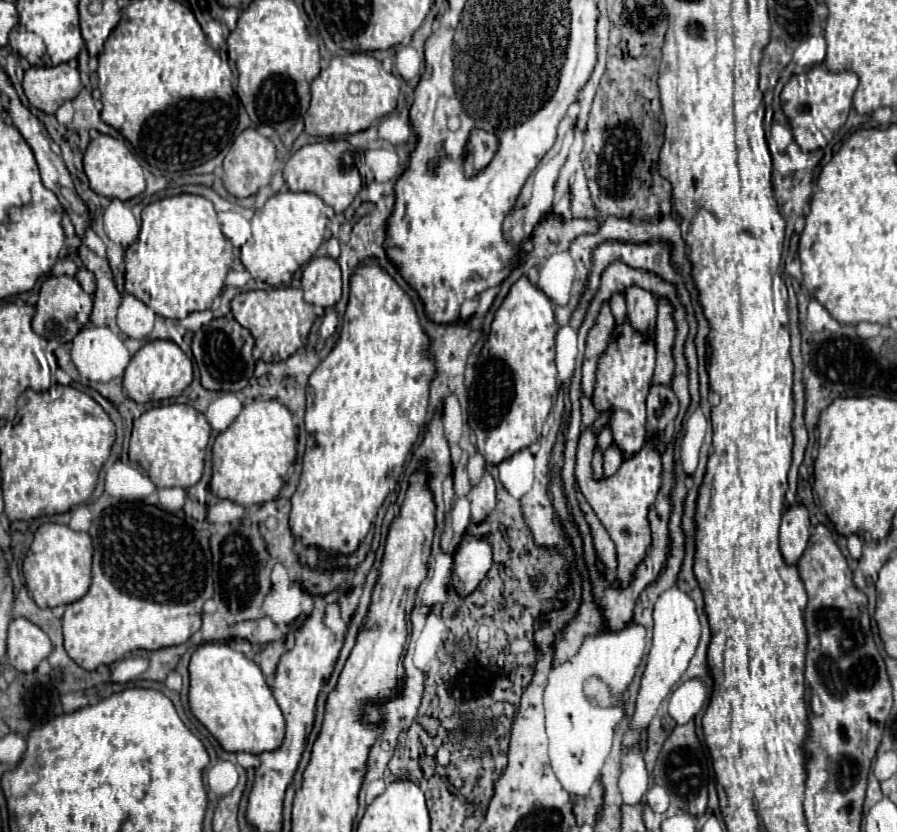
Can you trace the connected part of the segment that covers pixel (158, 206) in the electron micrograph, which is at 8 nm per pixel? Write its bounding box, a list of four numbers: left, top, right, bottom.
[125,195,232,319]

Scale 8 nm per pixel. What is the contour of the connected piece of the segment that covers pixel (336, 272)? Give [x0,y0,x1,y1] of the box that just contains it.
[302,257,342,307]

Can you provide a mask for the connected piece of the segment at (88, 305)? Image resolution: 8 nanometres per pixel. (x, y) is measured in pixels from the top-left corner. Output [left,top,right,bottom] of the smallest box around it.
[32,275,92,343]

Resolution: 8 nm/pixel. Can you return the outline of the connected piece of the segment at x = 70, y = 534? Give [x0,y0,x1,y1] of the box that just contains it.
[22,523,92,607]

